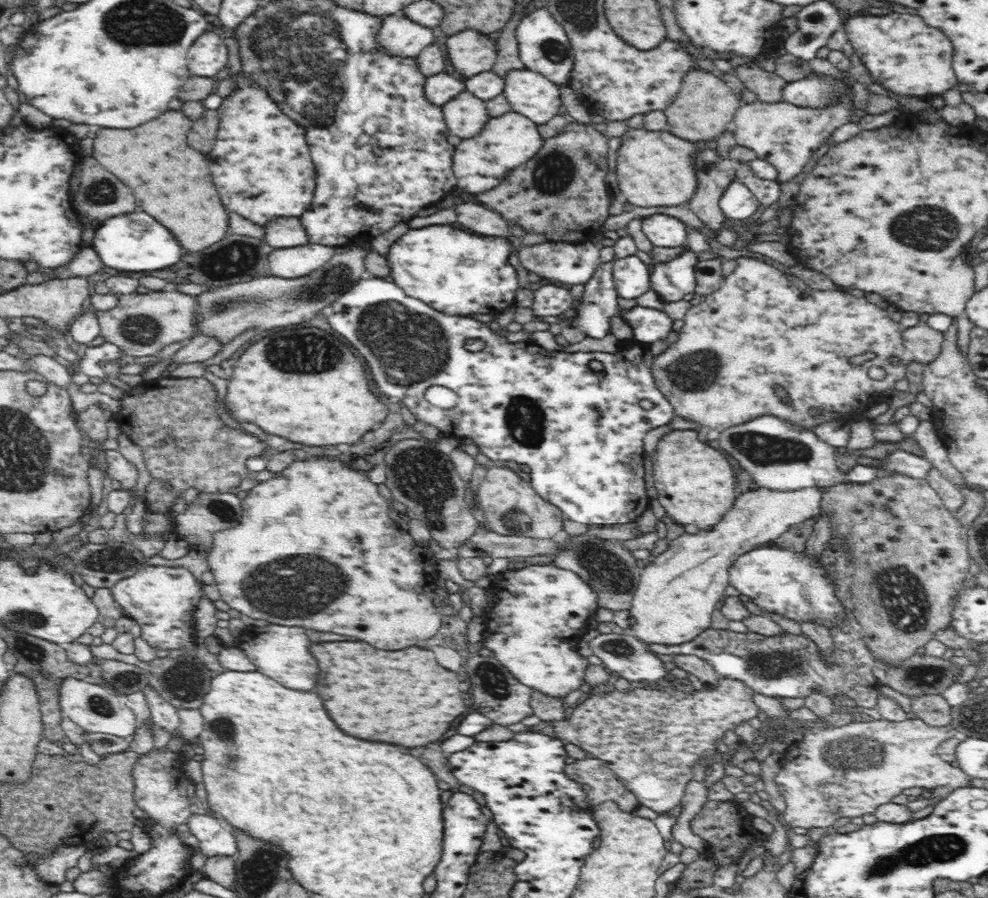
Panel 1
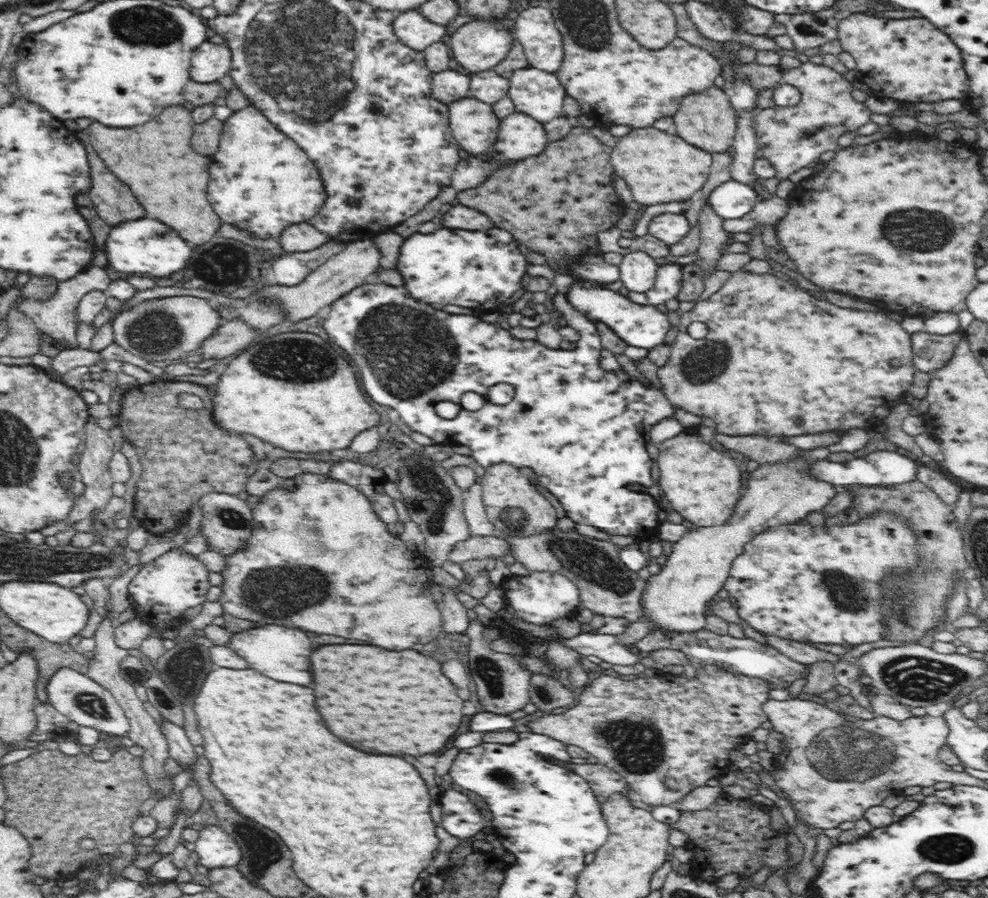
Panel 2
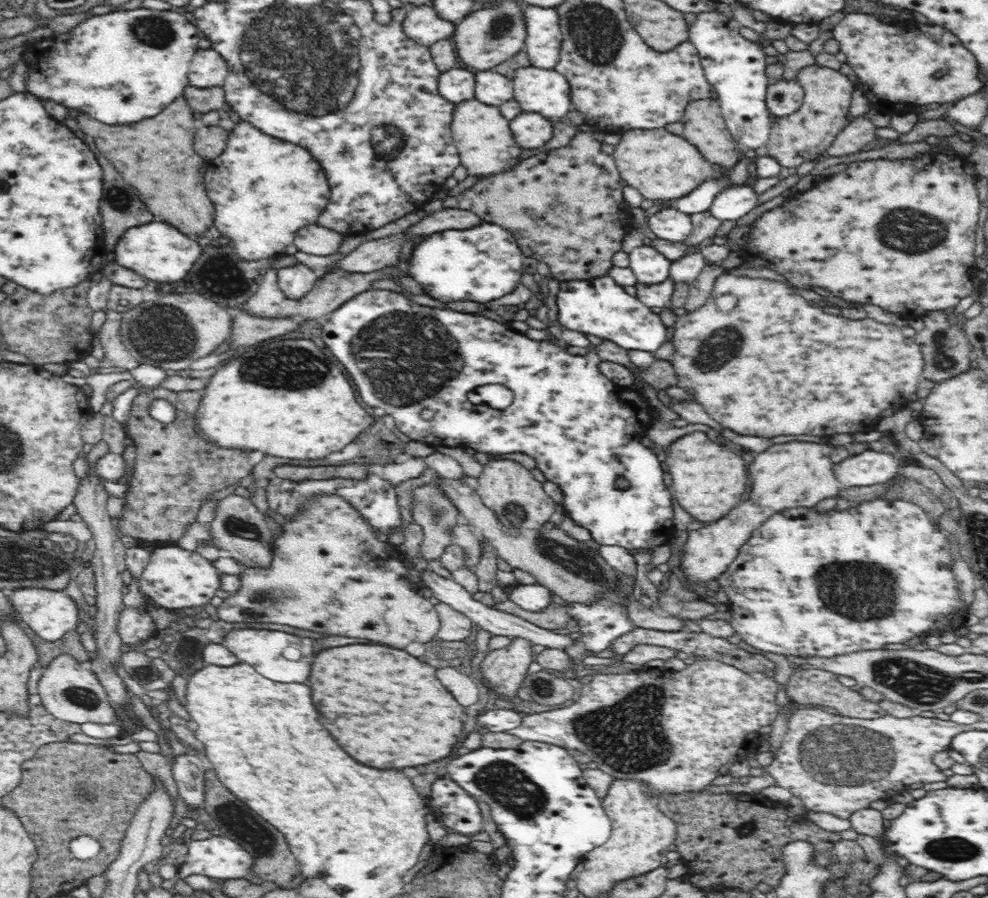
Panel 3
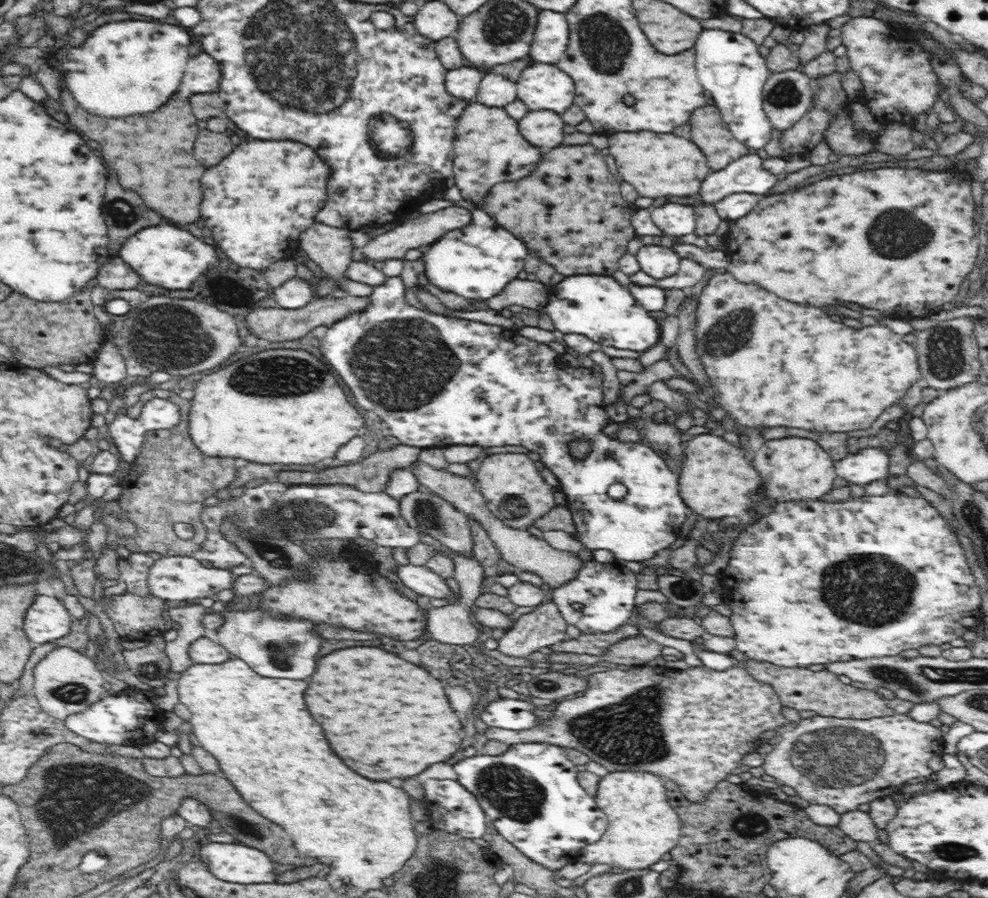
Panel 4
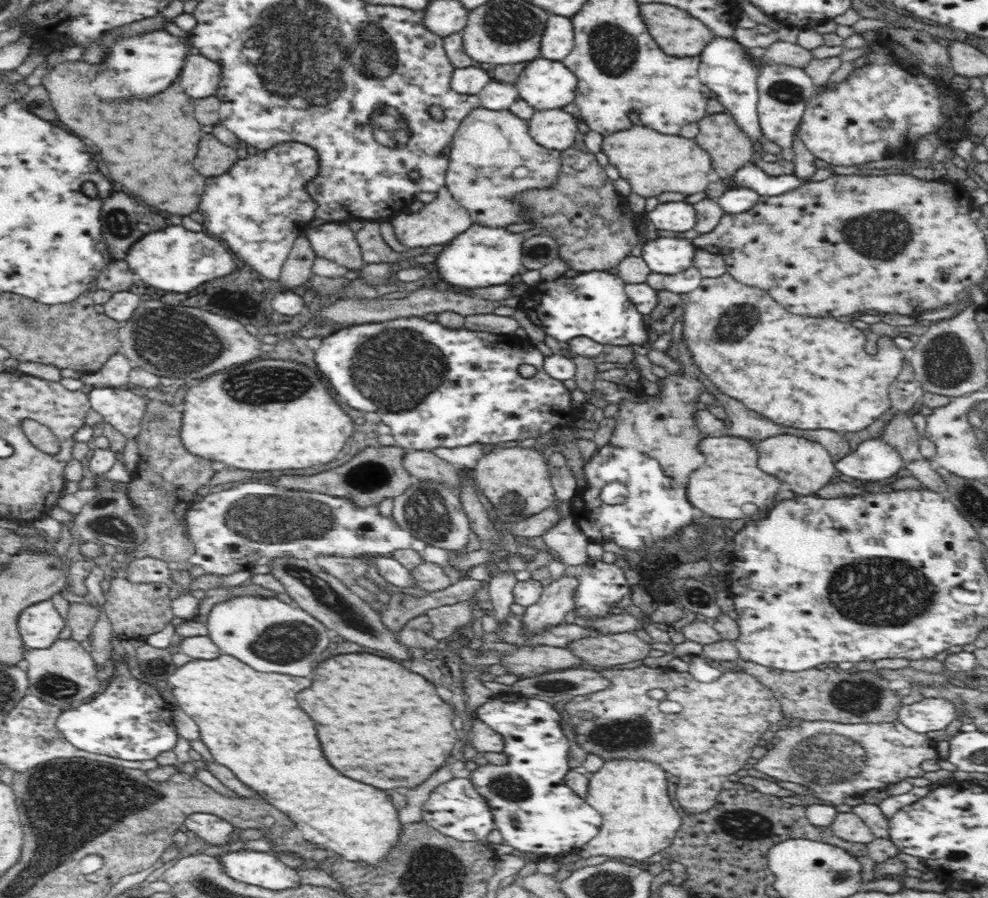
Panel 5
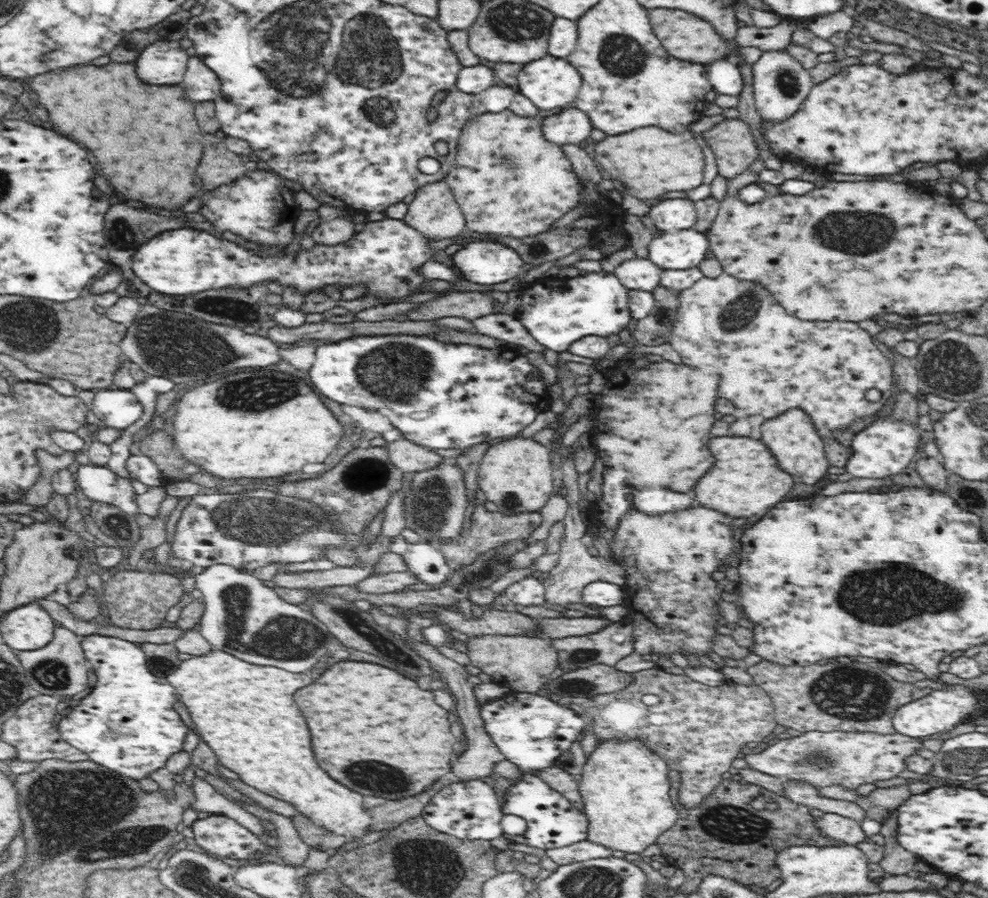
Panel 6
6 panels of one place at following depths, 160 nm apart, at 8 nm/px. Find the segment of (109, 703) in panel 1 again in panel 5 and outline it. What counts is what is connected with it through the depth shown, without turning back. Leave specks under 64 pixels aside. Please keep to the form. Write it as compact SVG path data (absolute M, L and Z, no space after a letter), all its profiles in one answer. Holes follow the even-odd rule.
M72 638L57 639L52 646L45 649L26 649L23 659L29 664L27 694L33 694L52 706L62 708L62 711L66 708L74 709L101 689L101 682L96 675L96 665L89 650L84 649L80 642Z

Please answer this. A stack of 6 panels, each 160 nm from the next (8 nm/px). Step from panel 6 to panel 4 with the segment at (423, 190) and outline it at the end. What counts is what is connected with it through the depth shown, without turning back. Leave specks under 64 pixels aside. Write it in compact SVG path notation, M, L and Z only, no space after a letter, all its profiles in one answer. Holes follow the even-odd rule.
M452 205L435 212L422 213L411 221L402 221L402 218L400 218L393 225L386 227L386 231L370 239L363 246L362 252L365 262L370 265L372 262L382 262L382 260L392 260L392 258L402 260L406 252L412 250L412 248L422 247L425 249L434 244L442 234L446 234L450 230L458 230L458 228L470 224L471 211L464 207Z

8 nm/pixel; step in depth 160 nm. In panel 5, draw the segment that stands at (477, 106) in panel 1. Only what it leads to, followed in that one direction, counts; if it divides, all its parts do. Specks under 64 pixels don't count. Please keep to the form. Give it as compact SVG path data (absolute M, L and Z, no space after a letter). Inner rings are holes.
M480 107L471 110L454 135L445 185L476 224L507 227L524 222L529 215L511 197L530 188L544 188L557 180L560 150L540 146L528 134L528 124L509 109Z

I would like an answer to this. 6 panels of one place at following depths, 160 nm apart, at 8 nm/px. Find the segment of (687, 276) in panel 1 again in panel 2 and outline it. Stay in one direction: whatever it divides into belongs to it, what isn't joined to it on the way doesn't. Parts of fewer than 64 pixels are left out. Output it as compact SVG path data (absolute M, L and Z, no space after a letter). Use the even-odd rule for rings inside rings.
M667 263L657 270L654 286L646 292L649 305L657 306L665 304L669 300L676 299L680 293L682 284L682 266L677 263Z

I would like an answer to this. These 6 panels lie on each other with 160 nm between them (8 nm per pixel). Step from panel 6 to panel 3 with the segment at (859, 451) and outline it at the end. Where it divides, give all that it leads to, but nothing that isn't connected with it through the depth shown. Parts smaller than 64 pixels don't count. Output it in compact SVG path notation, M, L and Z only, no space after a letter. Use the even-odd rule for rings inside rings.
M861 452L833 463L833 472L842 487L872 486L890 482L898 476L901 460L884 452Z

